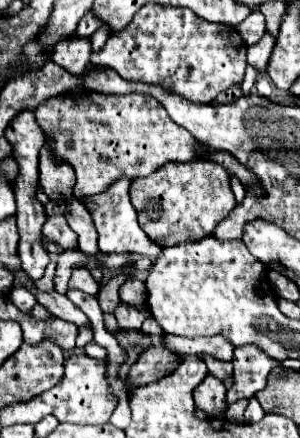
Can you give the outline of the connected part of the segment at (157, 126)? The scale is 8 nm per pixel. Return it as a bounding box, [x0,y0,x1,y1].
[36,89,260,197]

